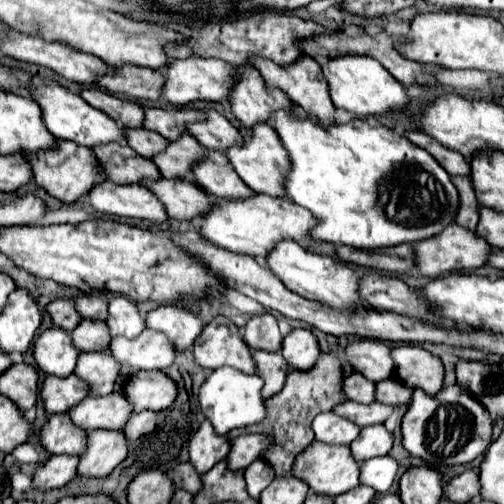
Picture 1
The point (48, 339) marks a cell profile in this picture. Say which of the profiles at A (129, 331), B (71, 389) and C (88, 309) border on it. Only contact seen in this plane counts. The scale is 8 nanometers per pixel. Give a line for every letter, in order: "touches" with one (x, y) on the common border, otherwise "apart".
A: apart
B: touches (60, 376)
C: apart

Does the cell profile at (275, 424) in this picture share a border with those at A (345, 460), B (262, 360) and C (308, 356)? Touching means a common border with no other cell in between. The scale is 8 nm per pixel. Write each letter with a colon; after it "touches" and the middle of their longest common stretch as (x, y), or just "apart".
A: touches (298, 454)
B: touches (281, 389)
C: touches (309, 369)

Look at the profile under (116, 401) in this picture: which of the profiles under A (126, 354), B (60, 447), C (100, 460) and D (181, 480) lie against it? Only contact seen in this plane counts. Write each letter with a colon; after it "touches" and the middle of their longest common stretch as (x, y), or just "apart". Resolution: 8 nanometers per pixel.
A: apart
B: touches (75, 423)
C: touches (105, 429)
D: apart

